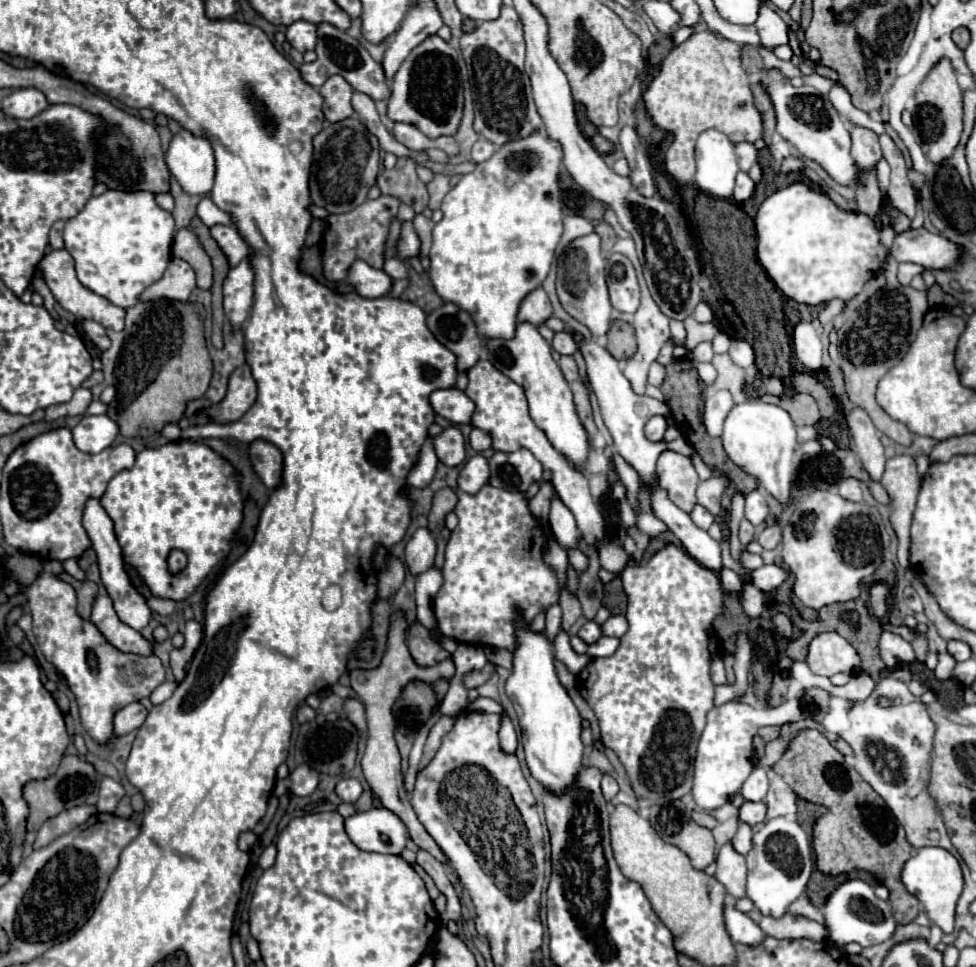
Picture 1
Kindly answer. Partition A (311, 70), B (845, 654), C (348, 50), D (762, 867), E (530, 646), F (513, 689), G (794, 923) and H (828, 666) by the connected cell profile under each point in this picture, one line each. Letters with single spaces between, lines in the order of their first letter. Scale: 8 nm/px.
A C
B H
D
E F
G

